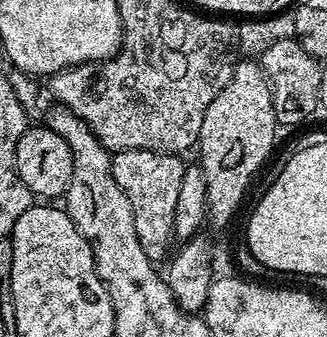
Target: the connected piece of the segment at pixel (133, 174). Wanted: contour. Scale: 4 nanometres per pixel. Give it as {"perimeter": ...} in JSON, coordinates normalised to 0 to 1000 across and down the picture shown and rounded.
{"perimeter":[[[431,439],[358,451],[343,469],[349,540],[361,540],[385,588],[398,588],[410,682],[422,682],[422,718],[434,718],[446,766],[468,777],[489,777],[502,757],[511,763],[532,724],[532,623],[544,611],[544,561],[557,555],[557,516],[569,496],[566,478],[550,475],[560,472],[523,451],[474,451]]]}

